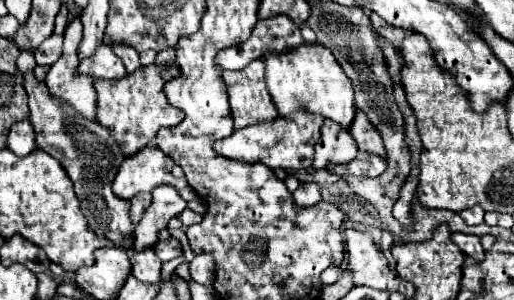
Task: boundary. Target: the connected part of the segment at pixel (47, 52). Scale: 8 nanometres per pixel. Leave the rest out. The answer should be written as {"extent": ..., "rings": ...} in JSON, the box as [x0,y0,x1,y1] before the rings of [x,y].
{"extent":[35,35,63,67],"rings":[[[51,35],[47,37],[47,41],[43,41],[43,45],[39,47],[39,51],[35,53],[35,61],[37,65],[47,65],[51,67],[63,53],[63,35]]]}

